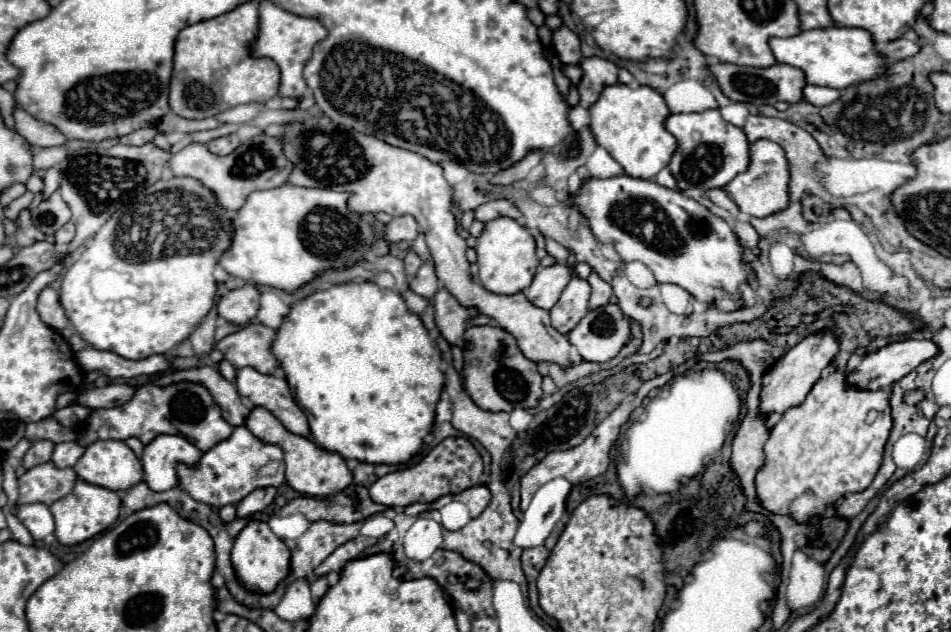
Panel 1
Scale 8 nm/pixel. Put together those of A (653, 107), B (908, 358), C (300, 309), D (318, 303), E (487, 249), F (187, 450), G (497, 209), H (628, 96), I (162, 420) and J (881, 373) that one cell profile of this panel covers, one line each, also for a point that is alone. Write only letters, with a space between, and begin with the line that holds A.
A H
B J
C D
E
F
G
I

